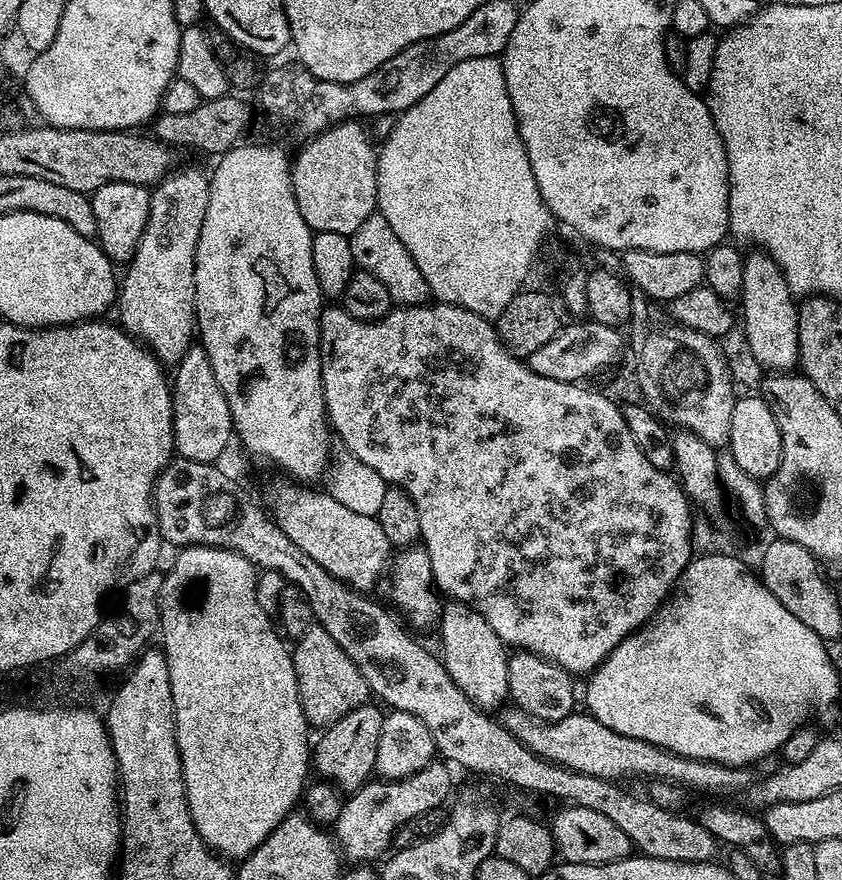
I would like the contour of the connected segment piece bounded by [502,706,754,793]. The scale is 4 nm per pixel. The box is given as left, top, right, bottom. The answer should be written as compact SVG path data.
M515 706L505 707L503 712L504 727L535 756L582 774L617 782L623 781L623 776L649 776L649 781L667 782L684 790L693 788L696 792L743 793L754 780L747 767L731 768L729 764L719 764L713 760L686 758L682 754L654 746L642 738L626 738L610 730L610 726L602 726L602 722L598 722L591 714L580 710L553 724L542 722Z

